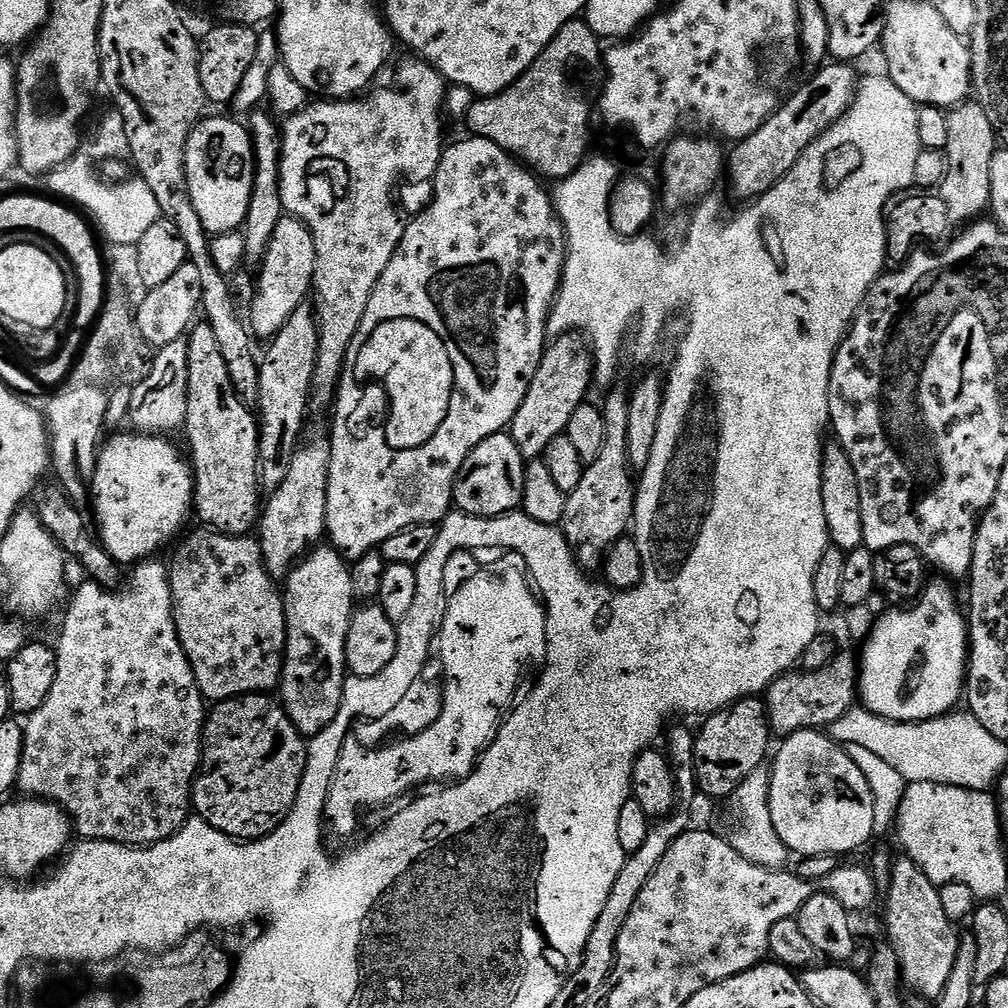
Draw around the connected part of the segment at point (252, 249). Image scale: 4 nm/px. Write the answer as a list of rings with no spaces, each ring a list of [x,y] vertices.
[[[257,110],[251,113],[250,131],[252,134],[252,151],[256,154],[256,181],[250,198],[250,210],[245,218],[242,231],[246,250],[244,255],[247,263],[253,266],[259,265],[264,258],[264,252],[268,248],[270,238],[278,226],[282,215],[280,202],[280,137],[282,135],[278,124],[275,124],[264,110]]]

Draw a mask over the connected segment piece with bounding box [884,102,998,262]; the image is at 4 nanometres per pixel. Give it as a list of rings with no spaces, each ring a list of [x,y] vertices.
[[[979,102],[958,104],[948,112],[948,125],[950,130],[942,150],[948,157],[948,173],[942,178],[938,194],[925,195],[925,200],[908,194],[887,209],[884,233],[889,261],[907,261],[920,239],[944,242],[955,237],[969,222],[983,217],[990,205],[990,164],[998,151],[998,137],[990,118],[986,118],[986,110]]]

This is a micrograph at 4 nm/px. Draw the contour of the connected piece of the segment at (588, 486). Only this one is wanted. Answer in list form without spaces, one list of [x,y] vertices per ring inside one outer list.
[[[625,391],[612,392],[605,398],[602,411],[606,422],[606,446],[602,446],[602,454],[585,467],[582,482],[578,482],[578,487],[566,496],[562,531],[572,548],[572,557],[585,570],[599,569],[603,565],[608,551],[619,540],[625,539],[627,532],[624,531],[627,528],[629,531],[634,520],[638,484],[626,454],[628,397],[629,393]]]

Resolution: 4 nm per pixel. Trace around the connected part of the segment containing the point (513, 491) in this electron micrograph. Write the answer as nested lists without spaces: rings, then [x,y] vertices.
[[[507,431],[486,438],[462,462],[462,470],[458,470],[458,478],[452,491],[453,505],[466,514],[474,514],[482,518],[505,516],[508,512],[517,511],[524,502],[524,483],[526,461],[522,450],[514,442]]]

